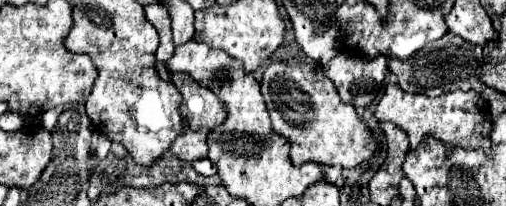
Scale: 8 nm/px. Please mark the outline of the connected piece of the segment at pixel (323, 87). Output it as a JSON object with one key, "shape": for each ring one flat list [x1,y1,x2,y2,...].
{"shape":[[270,65,270,73,264,73,262,95,274,131,290,141,290,161,294,165,304,165,316,161,322,165,340,165,346,169,358,167,364,161,370,161,378,149,378,141,372,135,370,127,358,117,352,103,344,103,338,97,332,81,324,71,314,65]]}

